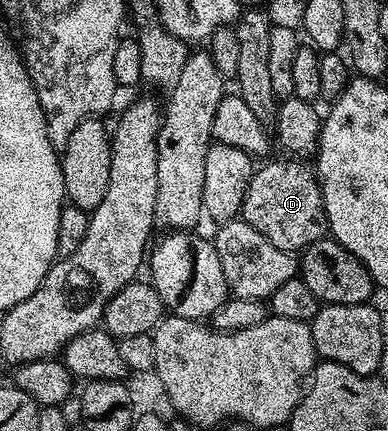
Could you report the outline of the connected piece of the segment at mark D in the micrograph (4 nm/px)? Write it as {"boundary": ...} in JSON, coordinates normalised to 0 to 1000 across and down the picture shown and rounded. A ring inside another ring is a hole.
{"boundary":[[[747,374],[758,376],[696,376],[657,392],[629,455],[619,506],[686,548],[711,575],[776,585],[843,550],[845,527],[817,401],[776,374]]]}

